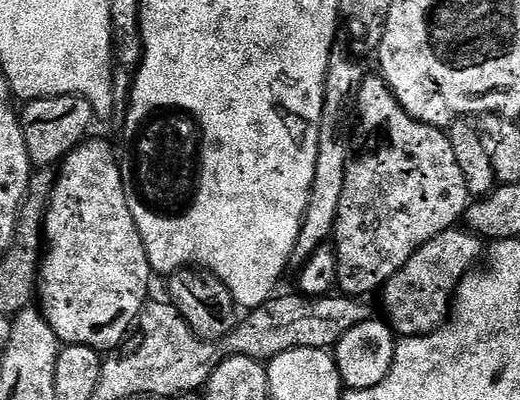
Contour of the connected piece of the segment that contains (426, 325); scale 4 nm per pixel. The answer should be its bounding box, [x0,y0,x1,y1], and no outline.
[382,227,484,338]

